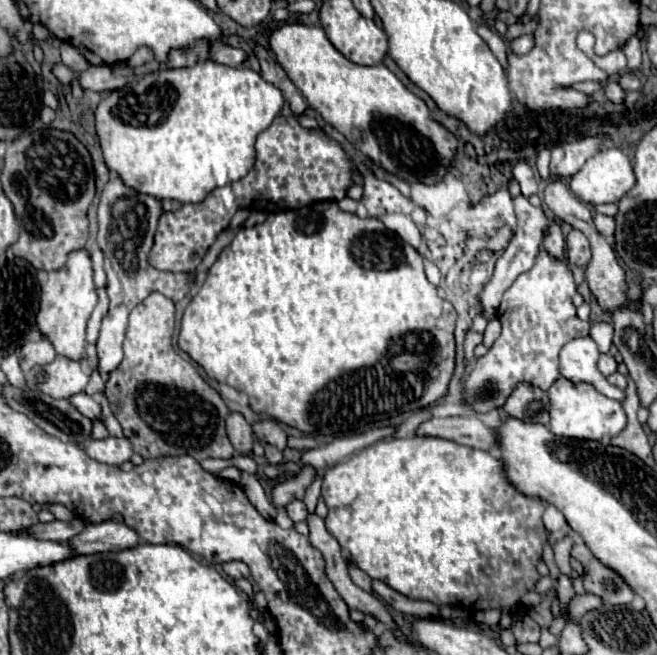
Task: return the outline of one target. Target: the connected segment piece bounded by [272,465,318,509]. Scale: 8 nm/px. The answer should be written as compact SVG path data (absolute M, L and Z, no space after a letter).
M310 465L300 467L300 471L292 479L286 479L274 487L274 493L272 493L274 505L280 509L280 507L286 507L292 499L302 499L310 483L316 479L316 475L318 471L314 467Z

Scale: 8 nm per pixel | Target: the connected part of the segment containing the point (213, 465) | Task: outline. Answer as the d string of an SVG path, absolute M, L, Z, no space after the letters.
M204 459L200 465L206 469L206 471L210 471L210 473L220 473L220 469L224 469L224 467L230 467L230 465L234 465L236 461L234 459L230 459L230 461L218 461L218 459Z

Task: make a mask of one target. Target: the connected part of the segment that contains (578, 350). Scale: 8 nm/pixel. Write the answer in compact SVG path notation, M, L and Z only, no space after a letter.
M580 337L564 345L564 349L560 351L560 373L574 383L588 383L606 397L622 401L624 391L606 381L606 377L598 369L598 359L600 351L596 343L590 337Z

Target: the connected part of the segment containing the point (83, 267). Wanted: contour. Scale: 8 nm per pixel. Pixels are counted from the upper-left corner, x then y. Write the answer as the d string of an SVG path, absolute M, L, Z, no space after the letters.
M76 249L68 253L68 261L64 267L48 273L48 281L42 285L40 297L40 313L36 317L40 333L44 333L58 355L72 357L74 361L82 361L86 357L86 323L90 319L92 309L96 307L98 295L92 279L92 261L86 249Z

